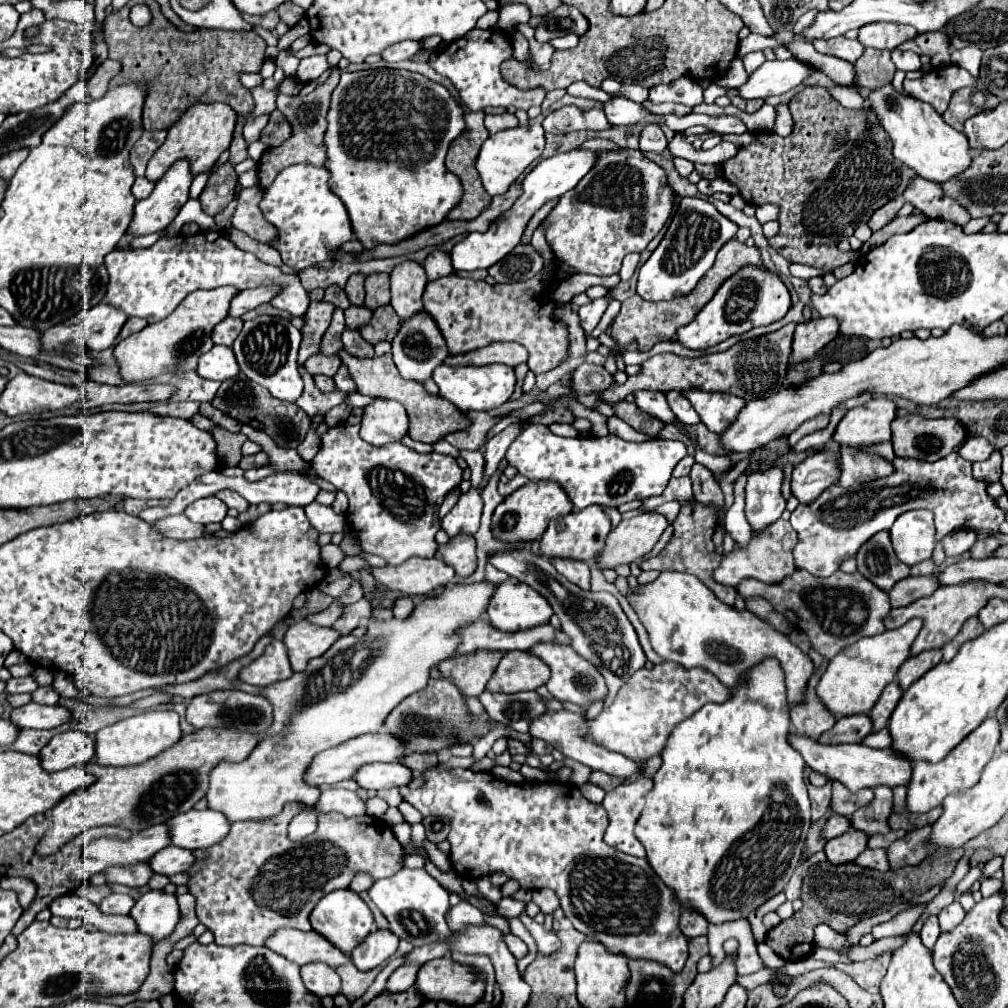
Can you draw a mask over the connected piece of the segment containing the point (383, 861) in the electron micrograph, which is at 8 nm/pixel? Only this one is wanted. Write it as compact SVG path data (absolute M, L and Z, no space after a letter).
M290 802L274 820L264 820L262 824L254 822L238 822L230 826L230 832L210 848L194 850L196 862L192 864L188 874L188 892L196 898L196 914L198 920L214 934L214 942L220 946L236 946L250 944L262 946L262 940L274 932L274 928L290 926L298 930L310 930L308 914L316 906L316 902L332 890L348 888L354 874L364 870L378 878L386 878L402 868L404 848L392 834L392 828L374 816L358 816L348 818L340 812L320 814L318 828L314 834L306 836L302 842L292 842L288 838L288 822L304 808L300 802Z

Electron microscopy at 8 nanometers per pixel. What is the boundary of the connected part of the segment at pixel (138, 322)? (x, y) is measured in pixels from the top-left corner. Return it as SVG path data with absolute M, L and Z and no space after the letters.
M128 318L128 322L124 324L122 332L118 334L118 340L116 340L116 342L128 338L130 334L134 334L134 332L138 332L138 330L142 330L142 328L146 328L146 326L148 326L148 320L144 320L144 318Z

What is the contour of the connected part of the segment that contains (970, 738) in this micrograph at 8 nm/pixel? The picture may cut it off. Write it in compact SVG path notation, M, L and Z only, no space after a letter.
M986 718L974 732L970 732L944 760L930 764L930 762L916 762L912 768L912 778L908 782L908 796L906 806L910 812L924 814L932 808L940 806L942 800L952 792L964 792L966 788L972 788L982 774L982 768L992 758L994 750L998 746L998 724L994 724L994 718Z

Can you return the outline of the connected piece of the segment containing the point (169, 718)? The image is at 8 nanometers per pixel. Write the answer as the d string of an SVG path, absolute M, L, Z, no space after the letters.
M148 710L132 718L120 720L94 734L96 740L96 762L102 766L132 766L142 764L160 752L168 750L180 740L180 722L174 710Z

